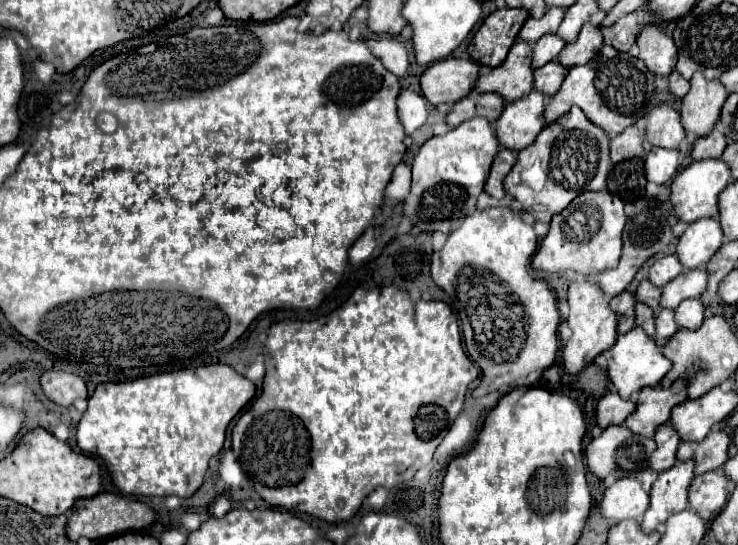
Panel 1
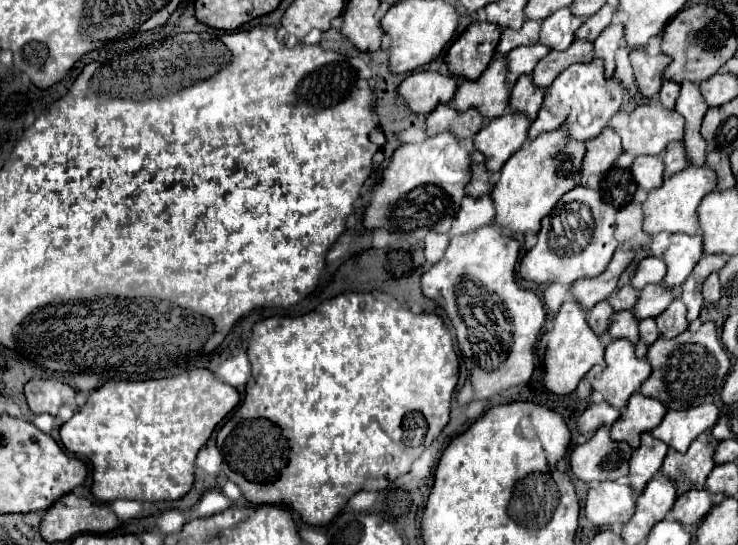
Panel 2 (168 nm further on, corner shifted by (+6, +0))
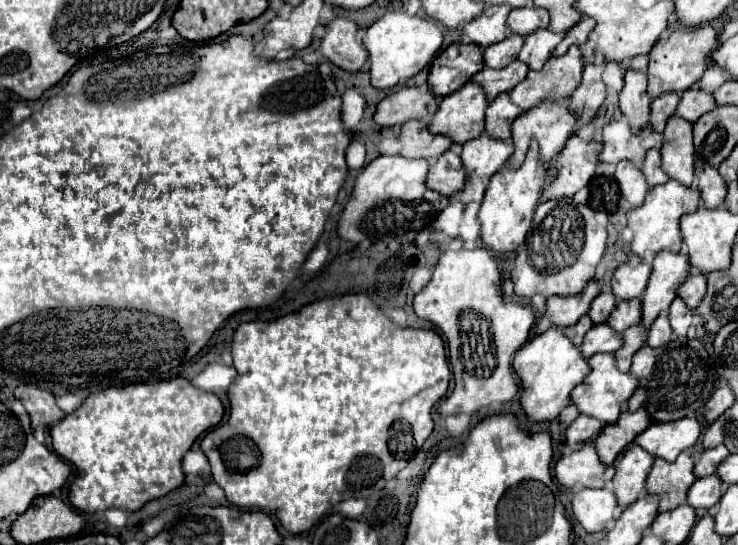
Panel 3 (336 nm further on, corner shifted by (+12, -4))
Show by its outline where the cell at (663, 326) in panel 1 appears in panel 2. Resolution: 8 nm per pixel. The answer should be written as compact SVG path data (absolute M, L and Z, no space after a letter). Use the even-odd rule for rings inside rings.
M652 318L642 320L642 322L640 322L640 340L638 340L638 344L636 344L636 356L638 356L638 358L644 358L648 346L650 346L652 342L656 342L658 336L660 336L660 334L658 334L658 328L656 328L656 320L652 320Z

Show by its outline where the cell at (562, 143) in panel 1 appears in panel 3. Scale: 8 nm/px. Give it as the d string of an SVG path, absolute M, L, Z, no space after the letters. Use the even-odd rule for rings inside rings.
M532 140L528 156L520 168L502 166L490 178L490 184L482 200L482 208L478 212L478 218L482 224L482 240L486 248L504 254L504 252L514 252L518 246L526 242L526 236L532 228L534 210L540 204L544 188L550 186L552 178L554 178L552 168L540 160L540 150L536 140Z

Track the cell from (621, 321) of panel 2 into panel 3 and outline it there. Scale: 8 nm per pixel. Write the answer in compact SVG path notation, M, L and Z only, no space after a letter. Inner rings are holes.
M602 322L588 332L588 338L584 338L582 354L590 358L596 352L616 352L620 346L622 346L622 334L618 334L614 328Z

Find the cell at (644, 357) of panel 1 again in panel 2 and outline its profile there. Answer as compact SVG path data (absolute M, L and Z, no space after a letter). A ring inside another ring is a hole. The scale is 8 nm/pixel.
M614 340L604 352L606 366L588 372L592 390L604 394L604 400L622 410L628 398L640 390L640 384L650 376L652 368L646 358L634 356L634 344L626 340Z

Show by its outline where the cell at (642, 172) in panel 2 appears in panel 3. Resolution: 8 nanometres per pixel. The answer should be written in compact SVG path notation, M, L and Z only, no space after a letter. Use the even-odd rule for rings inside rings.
M620 162L616 166L616 180L620 184L622 196L632 204L640 206L648 194L648 182L644 180L644 172L632 162Z

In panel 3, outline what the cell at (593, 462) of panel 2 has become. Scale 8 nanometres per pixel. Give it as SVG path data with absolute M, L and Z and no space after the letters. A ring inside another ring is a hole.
M586 444L580 450L562 456L554 466L554 474L558 482L568 488L604 488L606 482L612 480L616 470L614 466L606 466L600 462L594 444Z

